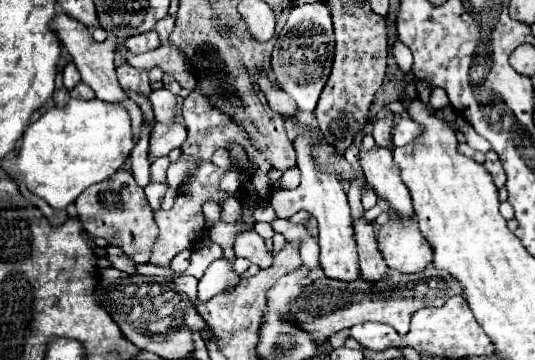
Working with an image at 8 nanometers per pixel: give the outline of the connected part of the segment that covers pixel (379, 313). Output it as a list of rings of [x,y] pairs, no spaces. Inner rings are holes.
[[[434,265],[412,275],[390,271],[390,275],[380,283],[366,283],[364,279],[358,279],[354,283],[344,283],[344,281],[320,277],[312,281],[302,293],[302,297],[298,297],[290,305],[290,317],[294,319],[294,323],[298,323],[298,327],[310,331],[316,343],[322,343],[330,335],[364,321],[386,323],[394,327],[400,335],[406,335],[414,311],[422,307],[442,307],[442,303],[446,303],[450,295],[460,295],[460,293],[462,293],[462,285],[444,271],[438,271]]]

